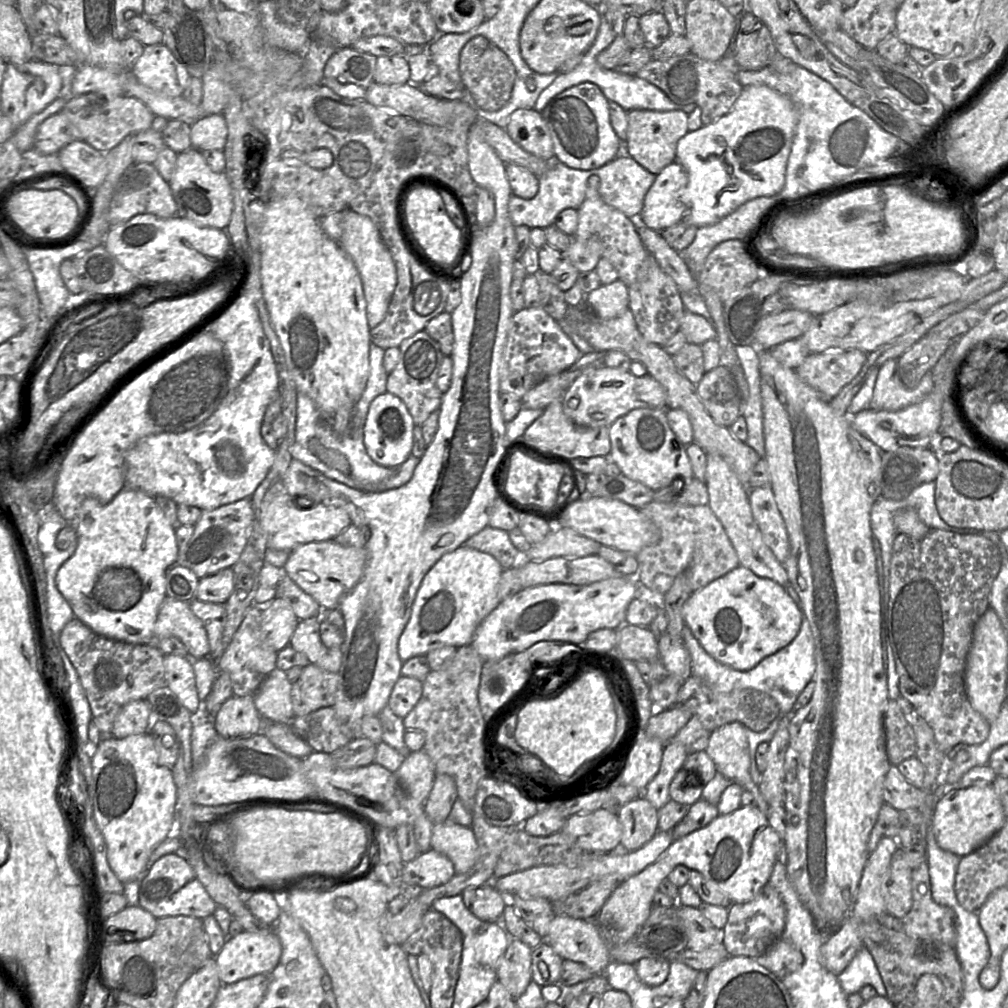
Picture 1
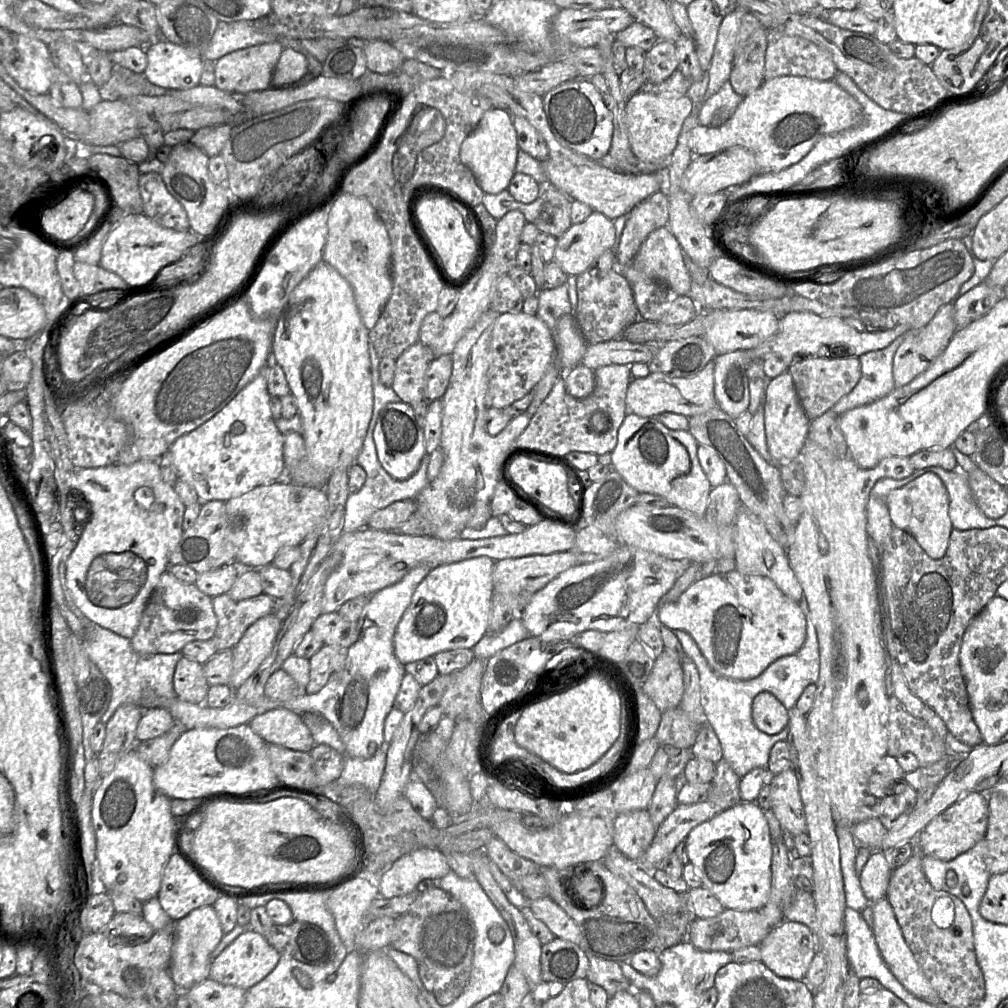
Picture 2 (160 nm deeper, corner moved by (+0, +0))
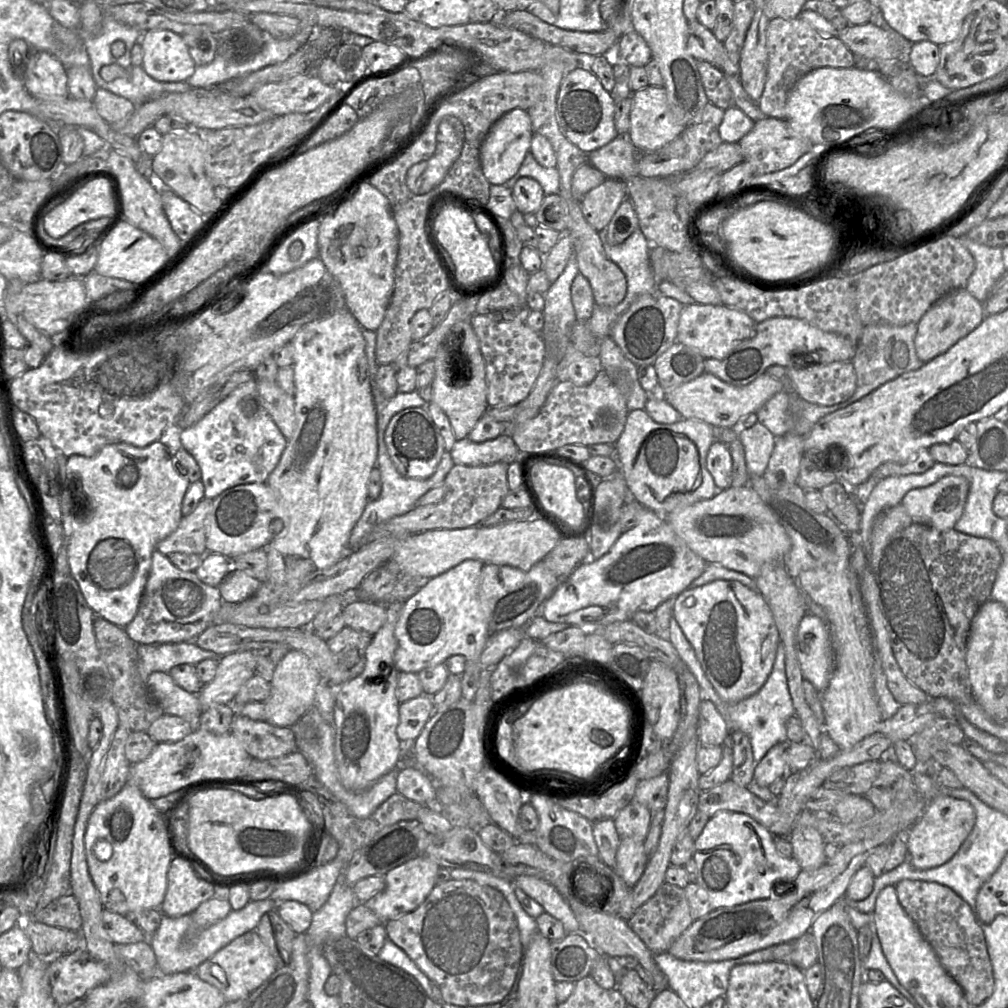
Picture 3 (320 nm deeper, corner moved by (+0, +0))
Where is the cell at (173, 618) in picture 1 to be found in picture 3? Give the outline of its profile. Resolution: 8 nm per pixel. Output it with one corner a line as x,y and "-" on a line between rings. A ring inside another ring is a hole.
155,550
138,611
124,629
136,644
194,641
213,623
223,602
218,587
203,583
194,571
182,571
166,555

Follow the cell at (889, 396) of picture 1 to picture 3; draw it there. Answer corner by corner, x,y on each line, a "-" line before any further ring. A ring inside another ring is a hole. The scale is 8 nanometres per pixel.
965,288
955,290
937,301
917,323
914,344
918,358
926,363
945,353
960,339
977,328
986,316
984,303

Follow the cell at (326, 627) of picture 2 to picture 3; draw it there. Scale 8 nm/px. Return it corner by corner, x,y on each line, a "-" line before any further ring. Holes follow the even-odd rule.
355,601
343,607
346,627
374,635
387,620
387,605

